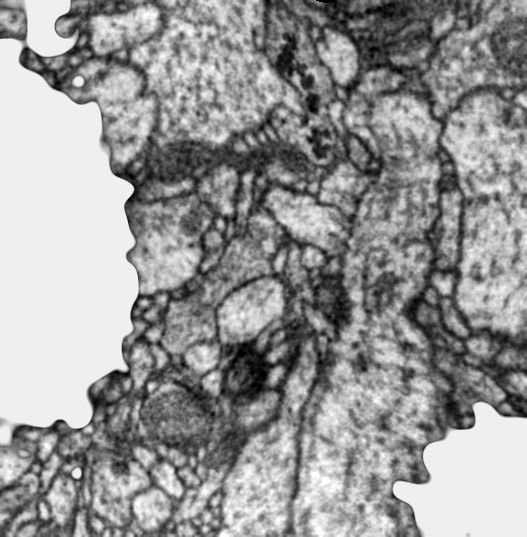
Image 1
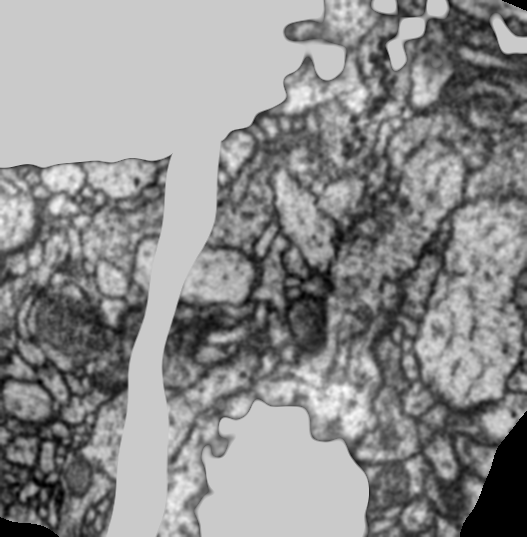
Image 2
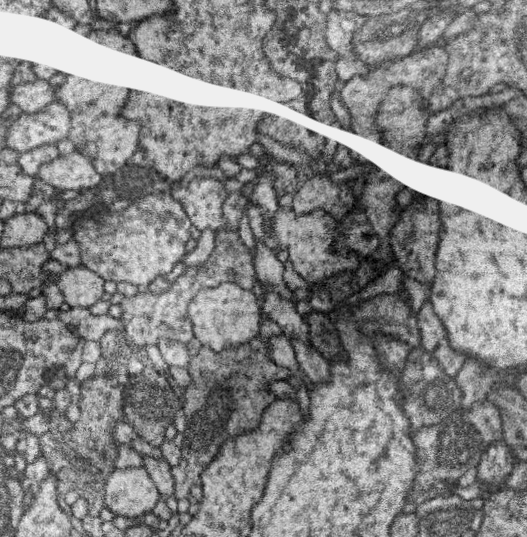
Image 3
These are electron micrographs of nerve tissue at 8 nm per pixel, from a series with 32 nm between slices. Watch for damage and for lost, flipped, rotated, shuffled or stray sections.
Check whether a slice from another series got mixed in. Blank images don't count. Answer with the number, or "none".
none

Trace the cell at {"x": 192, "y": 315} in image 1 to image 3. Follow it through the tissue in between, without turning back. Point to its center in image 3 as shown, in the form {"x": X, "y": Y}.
{"x": 148, "y": 317}

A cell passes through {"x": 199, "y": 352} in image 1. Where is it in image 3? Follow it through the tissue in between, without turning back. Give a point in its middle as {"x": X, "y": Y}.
{"x": 174, "y": 355}

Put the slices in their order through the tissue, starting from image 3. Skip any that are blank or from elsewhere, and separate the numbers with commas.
3, 2, 1

